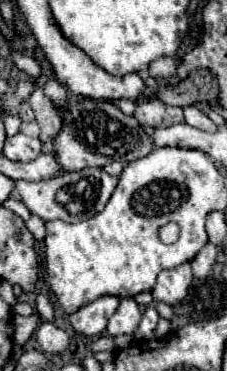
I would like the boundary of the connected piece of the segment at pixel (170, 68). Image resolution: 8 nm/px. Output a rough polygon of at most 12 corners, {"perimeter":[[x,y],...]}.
{"perimeter":[[158,58],[150,64],[152,78],[176,76],[174,58]]}

